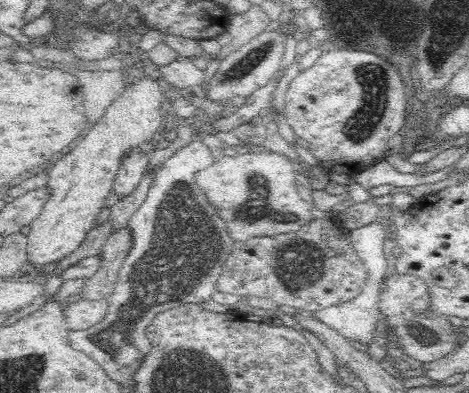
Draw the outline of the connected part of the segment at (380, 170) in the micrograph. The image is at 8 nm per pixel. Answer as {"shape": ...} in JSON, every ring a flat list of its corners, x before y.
{"shape":[[383,160,360,172,355,171,354,177,355,181,365,187,366,190,383,186,392,189,401,186,435,184,435,182,445,180,452,169,453,167,449,171,445,169,425,176,421,176,418,172,403,174,403,172,398,172,392,164]]}

